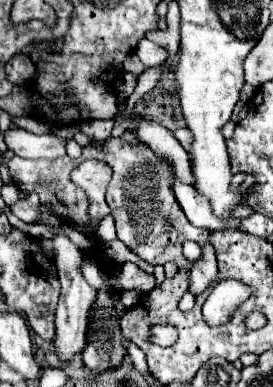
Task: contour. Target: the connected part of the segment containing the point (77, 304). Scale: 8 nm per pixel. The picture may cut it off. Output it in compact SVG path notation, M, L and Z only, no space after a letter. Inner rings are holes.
M56 236L54 238L54 252L56 252L56 268L58 268L58 280L62 284L60 290L60 300L56 306L56 350L60 360L70 360L74 352L78 352L80 348L84 348L86 344L86 334L88 334L88 318L90 318L90 310L96 302L98 290L92 288L82 276L80 276L80 260L84 258L84 254L80 252L78 246L74 246L68 238L64 236Z

